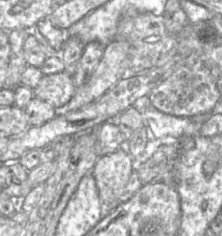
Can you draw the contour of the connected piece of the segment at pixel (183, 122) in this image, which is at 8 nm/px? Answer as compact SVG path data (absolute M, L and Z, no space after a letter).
M149 96L139 97L132 105L146 121L146 129L155 138L181 138L198 133L203 123L192 122L188 118L169 115L157 110Z

